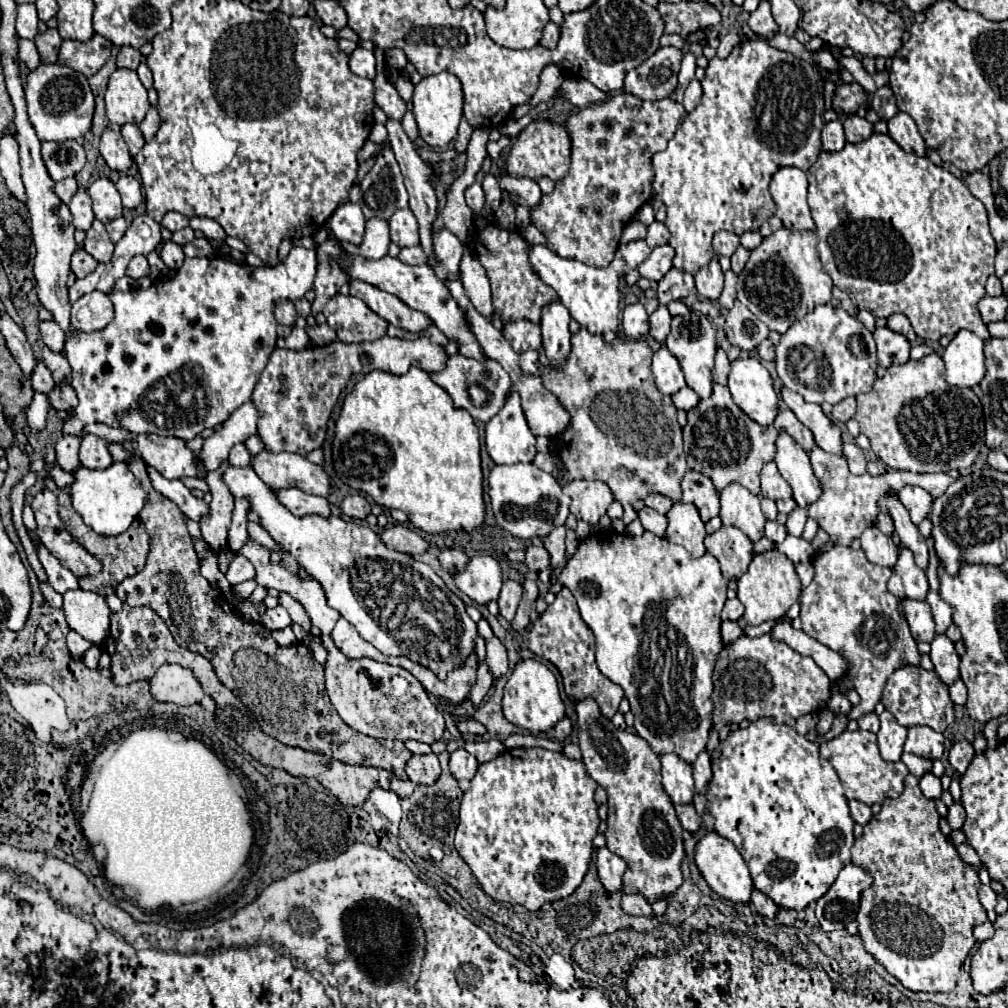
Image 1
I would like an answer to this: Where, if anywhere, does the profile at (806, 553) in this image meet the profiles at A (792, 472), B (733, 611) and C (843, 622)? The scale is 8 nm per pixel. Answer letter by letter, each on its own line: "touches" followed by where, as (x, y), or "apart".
A: apart
B: apart
C: touches (813, 570)

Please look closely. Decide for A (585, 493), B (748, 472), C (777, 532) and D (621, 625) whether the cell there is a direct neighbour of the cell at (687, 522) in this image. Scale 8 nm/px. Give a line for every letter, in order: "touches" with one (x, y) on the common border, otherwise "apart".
A: apart
B: apart
C: apart
D: touches (683, 548)

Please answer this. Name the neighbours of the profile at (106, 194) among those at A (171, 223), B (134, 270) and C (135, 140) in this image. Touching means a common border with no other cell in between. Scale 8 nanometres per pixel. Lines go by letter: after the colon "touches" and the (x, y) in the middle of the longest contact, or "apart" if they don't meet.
A: apart
B: apart
C: apart

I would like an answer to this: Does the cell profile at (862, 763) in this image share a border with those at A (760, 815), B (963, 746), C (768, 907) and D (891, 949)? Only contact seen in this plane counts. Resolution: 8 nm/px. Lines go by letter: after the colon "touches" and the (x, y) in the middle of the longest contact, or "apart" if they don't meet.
A: touches (835, 772)
B: apart
C: apart
D: touches (901, 791)

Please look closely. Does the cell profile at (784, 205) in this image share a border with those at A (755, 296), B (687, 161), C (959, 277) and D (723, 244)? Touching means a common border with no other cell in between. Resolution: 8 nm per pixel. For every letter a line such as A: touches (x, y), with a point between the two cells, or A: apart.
A: touches (798, 230)
B: touches (771, 179)
C: touches (808, 204)
D: apart

